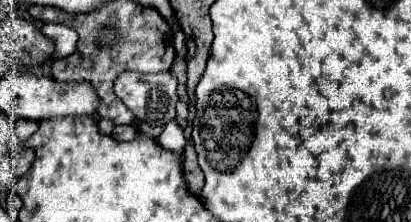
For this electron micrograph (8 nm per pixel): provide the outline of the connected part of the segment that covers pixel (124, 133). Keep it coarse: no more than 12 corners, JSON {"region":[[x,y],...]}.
{"region":[[115,126],[111,136],[115,140],[133,140],[135,126]]}

